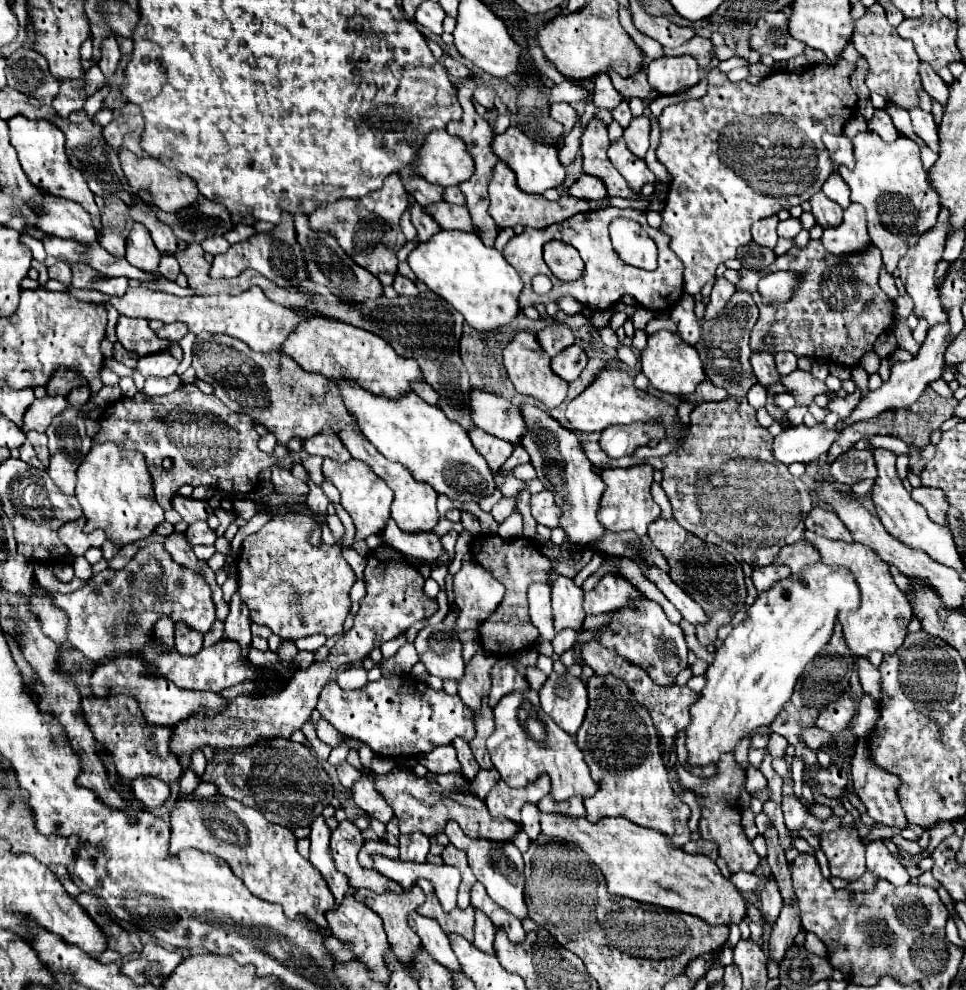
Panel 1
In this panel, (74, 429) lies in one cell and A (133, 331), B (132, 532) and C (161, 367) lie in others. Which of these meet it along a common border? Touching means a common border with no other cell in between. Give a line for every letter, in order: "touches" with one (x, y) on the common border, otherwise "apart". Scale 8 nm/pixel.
A: apart
B: touches (78, 467)
C: apart

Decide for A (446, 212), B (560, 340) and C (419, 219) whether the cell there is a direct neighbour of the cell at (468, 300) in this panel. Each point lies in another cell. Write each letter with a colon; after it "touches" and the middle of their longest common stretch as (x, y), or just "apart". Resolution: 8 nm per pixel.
A: touches (458, 230)
B: apart
C: touches (432, 236)

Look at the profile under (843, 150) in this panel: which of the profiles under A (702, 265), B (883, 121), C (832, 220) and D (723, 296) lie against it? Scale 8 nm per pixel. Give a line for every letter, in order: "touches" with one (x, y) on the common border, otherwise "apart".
A: touches (825, 147)
B: apart
C: apart
D: apart

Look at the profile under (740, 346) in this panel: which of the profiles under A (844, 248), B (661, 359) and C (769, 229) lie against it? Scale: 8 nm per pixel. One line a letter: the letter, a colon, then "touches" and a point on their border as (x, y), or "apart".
A: apart
B: touches (700, 360)
C: apart

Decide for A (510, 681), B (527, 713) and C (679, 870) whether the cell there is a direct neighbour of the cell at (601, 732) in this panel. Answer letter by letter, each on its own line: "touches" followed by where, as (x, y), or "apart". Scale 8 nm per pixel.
A: apart
B: touches (588, 767)
C: touches (637, 825)

